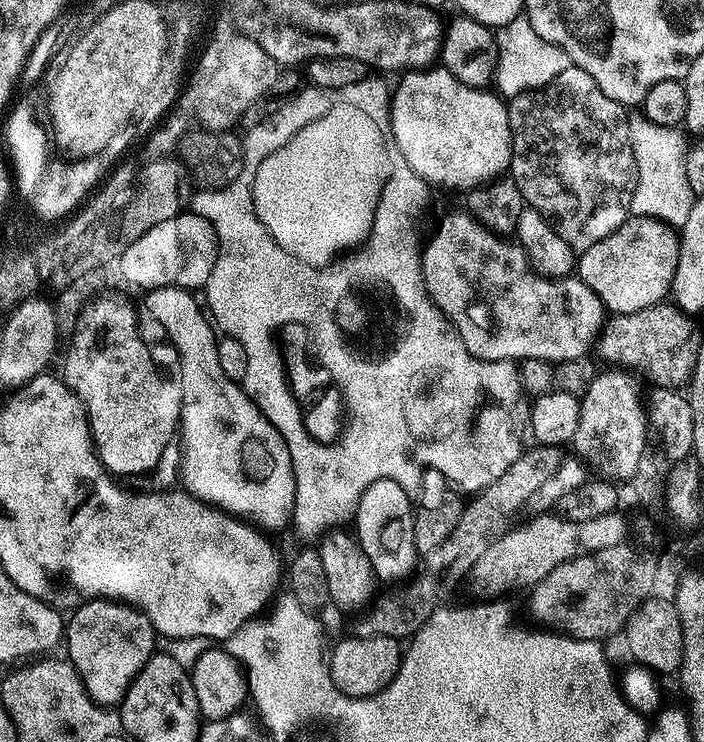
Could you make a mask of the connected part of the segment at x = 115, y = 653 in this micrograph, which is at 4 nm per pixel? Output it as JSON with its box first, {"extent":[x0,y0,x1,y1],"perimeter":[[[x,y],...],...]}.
{"extent":[66,598,158,706],"perimeter":[[[97,598],[81,603],[77,608],[80,609],[72,617],[69,615],[66,620],[67,659],[71,660],[75,666],[76,673],[84,683],[84,689],[90,694],[90,698],[95,704],[119,706],[124,700],[126,690],[142,670],[142,666],[146,666],[148,659],[157,651],[158,633],[143,610],[118,600]]]}

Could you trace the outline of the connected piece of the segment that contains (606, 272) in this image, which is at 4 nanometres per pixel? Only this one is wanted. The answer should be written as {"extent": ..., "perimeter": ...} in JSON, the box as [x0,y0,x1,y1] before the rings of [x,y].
{"extent":[578,218,680,313],"perimeter":[[[632,218],[602,242],[578,256],[578,278],[609,313],[629,313],[654,307],[671,293],[680,241],[667,224],[651,218]]]}

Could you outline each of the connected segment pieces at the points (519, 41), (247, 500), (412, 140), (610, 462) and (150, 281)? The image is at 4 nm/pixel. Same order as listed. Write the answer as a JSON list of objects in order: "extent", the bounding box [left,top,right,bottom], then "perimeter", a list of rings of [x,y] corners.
[{"extent":[494,14,570,97],"perimeter":[[[521,14],[511,20],[507,26],[495,33],[496,38],[496,74],[494,88],[501,97],[520,96],[523,92],[543,90],[551,84],[562,70],[569,67],[570,61],[560,49],[548,44],[530,26],[527,16]]]},{"extent":[178,396,296,530],"perimeter":[[[192,396],[192,408],[180,408],[180,420],[188,420],[188,428],[208,428],[208,432],[228,432],[228,436],[188,436],[188,464],[179,461],[178,472],[183,491],[203,500],[229,515],[241,516],[264,530],[280,528],[291,521],[296,480],[292,472],[292,459],[279,432],[260,415],[260,409],[251,400],[216,400],[216,396]]]},{"extent":[390,66,512,190],"perimeter":[[[442,66],[408,70],[399,80],[400,85],[390,96],[392,137],[398,150],[402,150],[402,158],[425,182],[467,190],[509,171],[512,120],[504,105],[507,103],[495,91],[466,86]]]},{"extent":[571,370,649,482],"perimeter":[[[624,370],[601,371],[590,382],[580,400],[578,430],[571,447],[589,469],[596,468],[601,477],[612,482],[631,481],[638,470],[638,458],[649,447],[648,414],[646,404],[640,401],[640,388],[636,380]]]},{"extent":[118,214,216,290],"perimeter":[[[181,214],[154,226],[138,238],[121,254],[118,269],[132,284],[141,290],[151,290],[175,285],[177,288],[195,290],[207,285],[216,261],[216,236],[210,225],[195,214]]]}]

